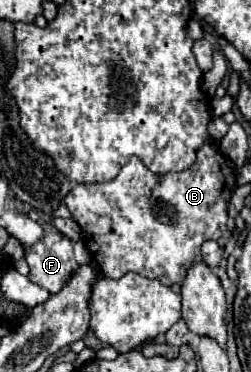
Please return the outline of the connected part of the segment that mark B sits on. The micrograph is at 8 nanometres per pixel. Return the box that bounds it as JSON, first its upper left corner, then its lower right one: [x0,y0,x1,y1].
[65,141,235,285]

